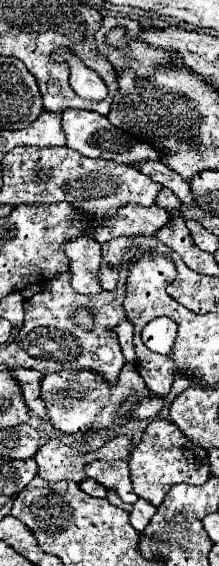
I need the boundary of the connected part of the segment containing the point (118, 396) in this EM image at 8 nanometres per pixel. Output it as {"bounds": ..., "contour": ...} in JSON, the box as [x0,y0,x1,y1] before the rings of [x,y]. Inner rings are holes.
{"bounds":[43,364,193,434],"contour":[[[127,364],[123,370],[121,370],[121,376],[117,380],[117,384],[113,388],[109,388],[101,376],[93,376],[93,372],[53,372],[49,376],[43,378],[43,400],[49,408],[49,418],[51,418],[51,424],[61,430],[63,434],[79,434],[79,432],[87,432],[87,430],[109,430],[109,428],[117,428],[117,426],[123,426],[127,424],[129,420],[137,420],[137,418],[153,418],[159,414],[159,410],[177,398],[177,394],[185,388],[189,388],[193,382],[185,376],[177,376],[175,378],[175,384],[173,384],[173,392],[167,396],[167,398],[159,398],[159,396],[153,396],[153,392],[149,392],[145,388],[145,382],[141,380],[141,376],[137,376],[137,368],[135,364]],[[133,394],[139,394],[141,396],[141,402],[133,408],[133,412],[129,414],[127,420],[121,420],[119,416],[115,416],[117,408],[121,406],[121,402],[125,400],[125,396],[133,396]]]}

